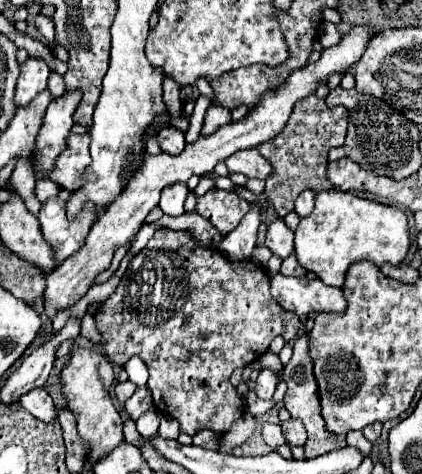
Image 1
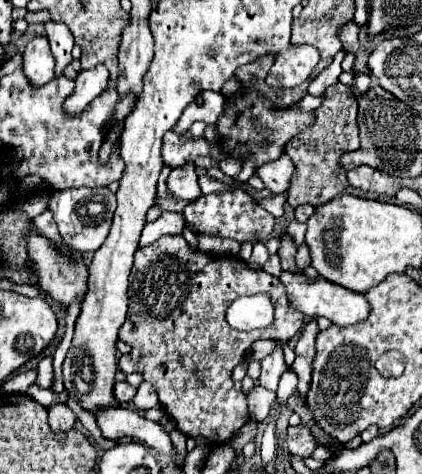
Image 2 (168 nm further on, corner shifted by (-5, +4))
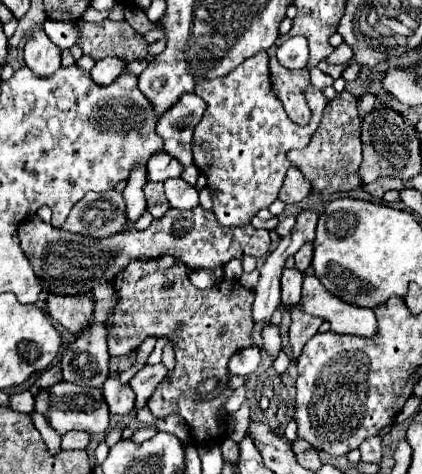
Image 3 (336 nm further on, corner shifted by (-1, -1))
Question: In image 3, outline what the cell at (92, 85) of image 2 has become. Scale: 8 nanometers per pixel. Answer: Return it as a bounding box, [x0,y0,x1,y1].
[91,57,125,85]

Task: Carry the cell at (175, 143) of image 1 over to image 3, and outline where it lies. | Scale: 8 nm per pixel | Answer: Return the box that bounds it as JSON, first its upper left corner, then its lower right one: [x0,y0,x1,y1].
[147,151,183,181]

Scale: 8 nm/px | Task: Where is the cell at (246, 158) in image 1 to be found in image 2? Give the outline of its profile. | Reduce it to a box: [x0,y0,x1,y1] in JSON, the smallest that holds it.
[257,154,293,194]

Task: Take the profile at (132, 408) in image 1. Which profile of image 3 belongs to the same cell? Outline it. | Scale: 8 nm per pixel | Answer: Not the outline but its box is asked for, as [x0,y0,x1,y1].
[131,363,167,409]

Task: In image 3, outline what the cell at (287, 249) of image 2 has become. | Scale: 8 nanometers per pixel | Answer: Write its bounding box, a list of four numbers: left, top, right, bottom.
[281,269,303,305]

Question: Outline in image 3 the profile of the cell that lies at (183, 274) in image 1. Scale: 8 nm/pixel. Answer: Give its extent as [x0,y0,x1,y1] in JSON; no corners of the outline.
[109,255,253,443]

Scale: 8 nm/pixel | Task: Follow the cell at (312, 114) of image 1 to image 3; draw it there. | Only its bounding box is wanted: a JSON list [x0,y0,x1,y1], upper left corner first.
[287,91,361,197]

